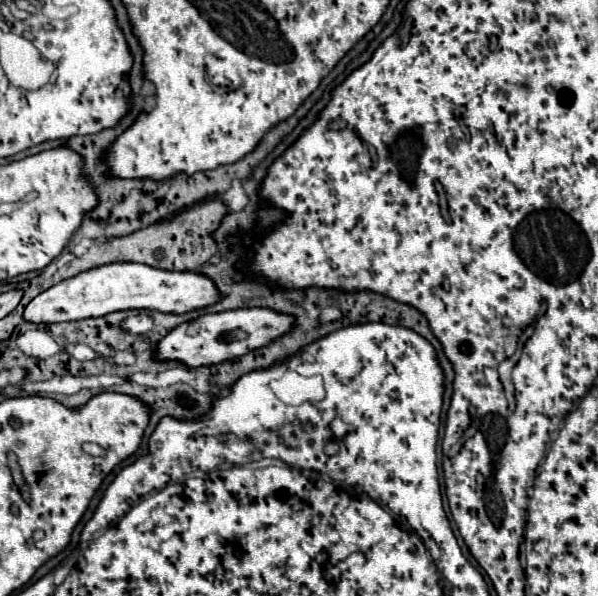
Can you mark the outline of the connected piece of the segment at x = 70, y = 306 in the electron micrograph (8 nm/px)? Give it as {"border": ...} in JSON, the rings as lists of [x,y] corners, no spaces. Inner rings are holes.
{"border":[[[109,263],[69,277],[31,299],[23,311],[29,323],[61,323],[87,317],[103,317],[113,311],[153,309],[161,313],[187,313],[203,309],[219,299],[209,277],[193,271],[163,271],[143,263]]]}

